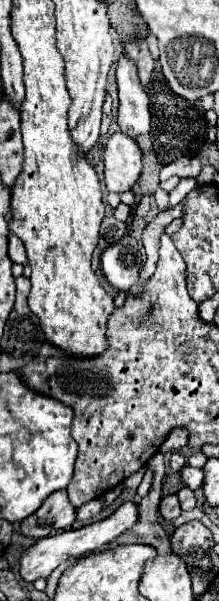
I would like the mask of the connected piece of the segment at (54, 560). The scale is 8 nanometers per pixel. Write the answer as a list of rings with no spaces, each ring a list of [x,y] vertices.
[[[123,503],[113,515],[101,519],[101,521],[95,521],[91,525],[85,525],[81,529],[69,529],[69,531],[63,531],[63,533],[57,533],[57,535],[51,535],[51,537],[45,537],[45,539],[39,539],[35,545],[31,545],[23,557],[21,557],[21,577],[25,581],[35,581],[39,577],[49,577],[61,563],[69,561],[71,557],[81,557],[85,553],[91,553],[103,545],[109,545],[113,539],[117,539],[121,533],[125,533],[127,529],[131,529],[139,519],[139,503]]]

